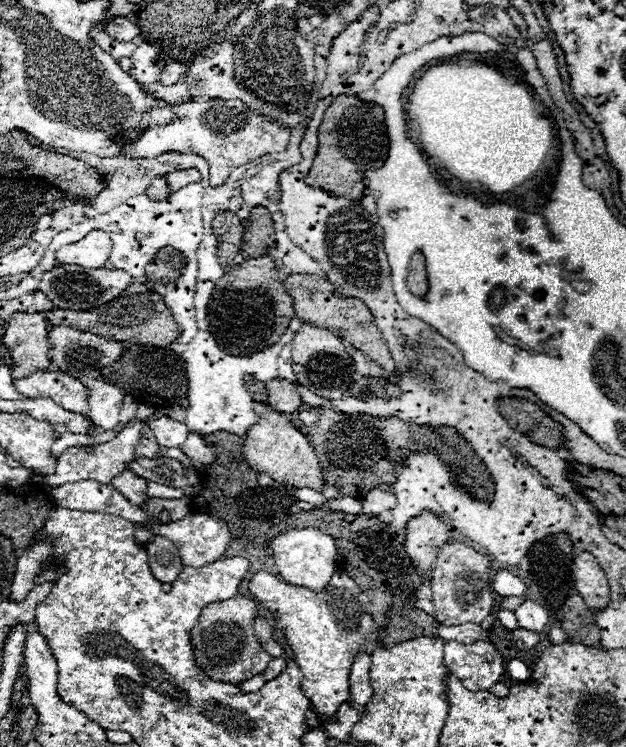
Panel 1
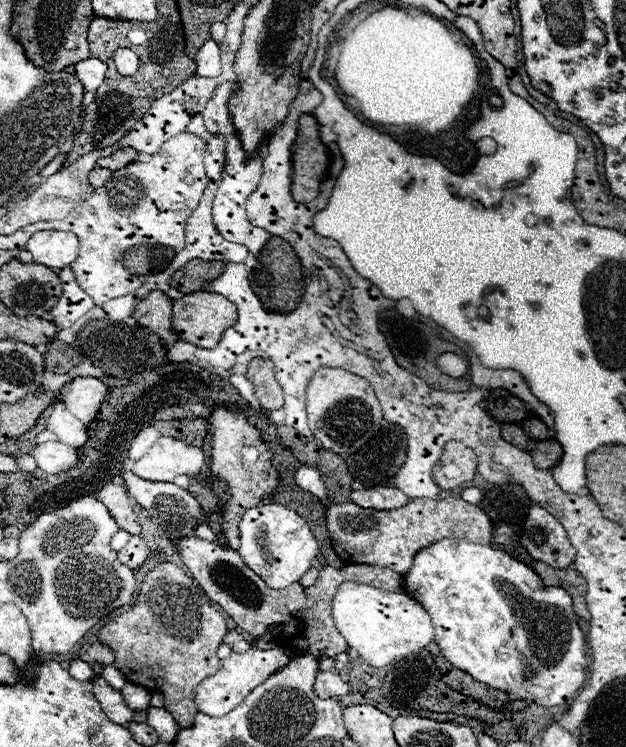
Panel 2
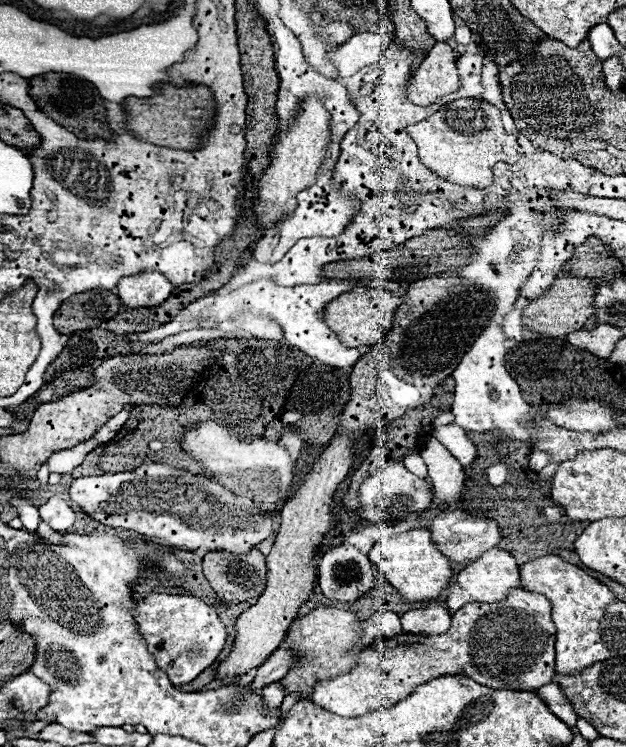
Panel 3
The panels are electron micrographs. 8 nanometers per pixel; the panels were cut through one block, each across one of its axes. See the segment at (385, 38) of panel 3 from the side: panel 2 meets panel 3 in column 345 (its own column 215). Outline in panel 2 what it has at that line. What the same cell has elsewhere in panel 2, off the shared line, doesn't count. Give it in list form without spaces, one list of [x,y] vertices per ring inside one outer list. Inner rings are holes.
[[[208,40],[196,52],[196,58],[194,58],[194,62],[196,62],[196,76],[216,78],[220,74],[220,50],[218,50],[218,44],[214,40]]]

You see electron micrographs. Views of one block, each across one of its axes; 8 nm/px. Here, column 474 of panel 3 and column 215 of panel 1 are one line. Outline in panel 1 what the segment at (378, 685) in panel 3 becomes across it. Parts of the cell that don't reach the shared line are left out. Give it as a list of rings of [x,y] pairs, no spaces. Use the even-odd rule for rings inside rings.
[[[234,596],[230,600],[214,602],[214,604],[206,606],[204,612],[200,614],[198,622],[190,630],[190,642],[194,646],[196,666],[202,668],[212,680],[228,682],[228,684],[240,684],[240,682],[252,678],[254,674],[262,674],[266,670],[268,662],[272,660],[272,656],[260,646],[260,642],[258,642],[258,638],[254,634],[254,626],[252,626],[254,618],[256,618],[256,602],[246,598],[246,596]]]

